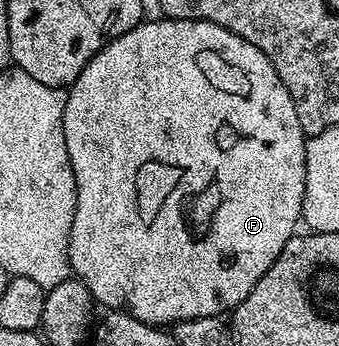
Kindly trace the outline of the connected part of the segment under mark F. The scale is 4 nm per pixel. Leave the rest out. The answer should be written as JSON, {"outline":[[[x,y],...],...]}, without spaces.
{"outline":[[[162,17],[138,23],[118,39],[109,40],[81,70],[73,86],[68,88],[61,124],[77,182],[77,208],[69,234],[72,274],[84,282],[98,300],[106,299],[113,303],[109,305],[120,305],[141,322],[172,325],[183,319],[232,312],[249,296],[249,291],[265,276],[267,269],[271,269],[287,241],[298,230],[305,196],[307,136],[301,128],[295,101],[287,85],[283,85],[273,62],[234,31],[208,23],[206,19]]]}

